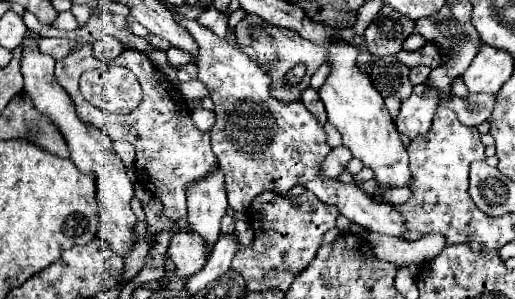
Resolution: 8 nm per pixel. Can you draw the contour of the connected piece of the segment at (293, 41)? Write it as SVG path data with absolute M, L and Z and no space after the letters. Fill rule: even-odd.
M268 24L264 26L268 28L268 32L272 32L276 44L276 60L266 68L268 74L272 76L272 94L278 96L278 100L300 100L300 92L308 88L310 76L324 62L328 50L300 38L296 32L272 28ZM300 64L306 66L306 74L298 84L290 84L286 74Z

